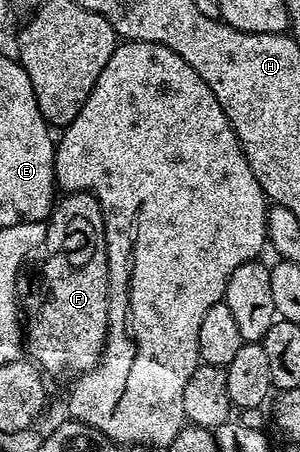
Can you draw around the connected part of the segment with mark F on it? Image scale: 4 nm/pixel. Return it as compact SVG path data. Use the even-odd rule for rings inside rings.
M66 192L55 201L46 222L45 250L42 299L30 315L25 315L24 346L38 369L47 375L77 376L98 363L108 328L108 252L102 209L94 194Z

